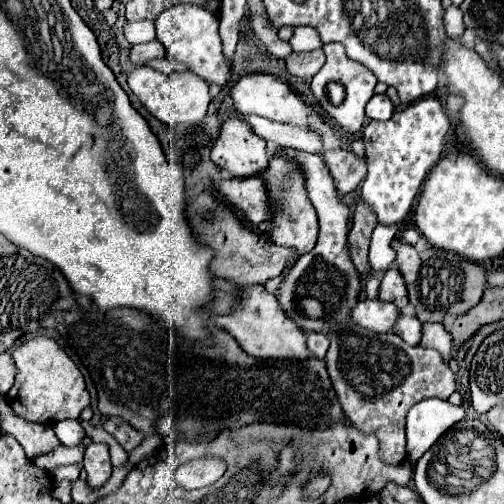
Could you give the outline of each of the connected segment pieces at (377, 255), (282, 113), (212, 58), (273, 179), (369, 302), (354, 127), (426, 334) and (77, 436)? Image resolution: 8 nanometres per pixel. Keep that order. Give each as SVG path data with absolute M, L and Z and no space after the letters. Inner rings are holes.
M378 223L374 227L372 241L370 241L370 267L374 273L385 273L386 269L394 265L396 253L390 247L390 241L394 239L396 231L398 231L396 225Z
M244 75L238 79L238 83L232 85L232 91L230 91L232 99L234 99L234 107L238 113L246 115L246 113L256 113L260 117L266 117L266 119L272 119L272 121L278 121L278 123L290 123L290 125L296 125L296 127L302 127L302 129L310 129L310 117L318 119L324 123L324 117L310 105L306 105L292 89L290 85L282 83L280 79L272 77L272 75Z
M174 5L158 17L156 27L158 27L158 39L164 43L166 53L172 61L184 63L194 75L198 75L206 83L216 83L220 87L228 85L230 67L222 53L218 19L210 11L196 5Z
M272 157L268 169L262 173L262 177L268 183L272 207L276 211L276 215L268 223L272 227L268 231L268 235L272 237L272 241L276 245L294 249L294 259L284 269L284 275L286 275L288 269L298 261L298 257L302 257L304 253L314 249L316 237L318 237L318 217L316 217L312 203L308 203L308 193L304 191L304 179L300 179L300 169L296 169L296 163L288 163L288 159Z
M364 299L350 309L352 323L374 333L392 331L392 323L396 323L396 317L398 309L394 307L394 303L384 303L380 299Z
M328 43L328 45L324 45L324 53L326 53L326 63L324 63L324 67L314 75L314 79L312 79L312 83L310 83L310 85L312 85L312 93L314 93L314 97L318 99L318 103L322 105L322 109L324 109L330 117L334 117L346 131L356 133L356 131L364 125L364 119L366 119L364 107L366 107L366 103L370 101L370 97L374 95L374 87L376 87L378 81L376 81L374 73L372 73L370 69L366 69L362 63L348 59L346 53L344 53L344 47L342 47L340 43ZM328 81L336 81L336 83L340 83L340 85L344 87L346 97L344 97L344 101L342 101L340 105L332 105L332 103L328 101L328 97L326 97L326 83L328 83Z
M424 323L422 325L422 347L432 347L444 355L444 361L450 361L450 349L452 349L452 337L444 329L442 323Z
M78 419L58 421L58 423L52 425L52 429L54 429L56 437L60 439L60 443L66 445L66 447L78 445L82 441L82 437L84 437L84 429L82 429L82 425L80 425Z

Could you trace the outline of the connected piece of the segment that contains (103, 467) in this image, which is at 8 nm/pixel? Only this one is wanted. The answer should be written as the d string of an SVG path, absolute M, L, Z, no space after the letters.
M90 443L84 451L84 469L88 473L88 485L92 489L102 487L110 473L112 473L112 465L110 465L110 453L108 453L108 445L104 443Z

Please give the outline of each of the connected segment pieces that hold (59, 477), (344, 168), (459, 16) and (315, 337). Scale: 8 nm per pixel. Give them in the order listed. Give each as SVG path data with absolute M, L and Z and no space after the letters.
M65 465L57 467L52 471L52 476L55 481L62 481L63 479L75 481L79 478L80 470L76 465Z
M346 149L324 151L322 159L334 179L334 185L340 197L354 191L366 175L366 161L362 157L356 157L352 151L346 151Z
M451 5L444 15L444 27L446 27L446 33L450 37L458 37L464 33L466 27L463 22L463 13L455 6Z
M308 333L308 351L316 355L318 359L324 359L326 351L330 347L330 339L322 333Z

